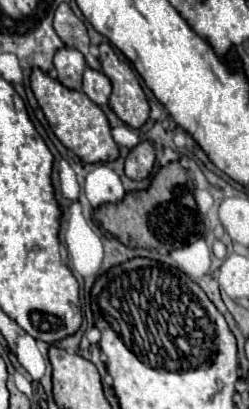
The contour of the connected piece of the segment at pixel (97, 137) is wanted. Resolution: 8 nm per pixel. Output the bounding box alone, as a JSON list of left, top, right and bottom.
[30,68,120,164]

